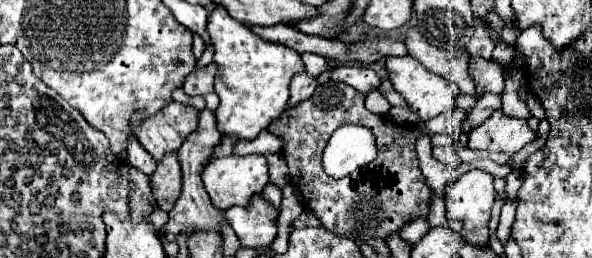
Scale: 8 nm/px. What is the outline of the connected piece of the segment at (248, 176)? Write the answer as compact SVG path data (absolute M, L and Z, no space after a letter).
M232 154L226 158L214 158L204 168L202 180L214 208L224 212L232 206L248 206L252 196L262 192L262 188L268 184L268 162L262 154L250 154L250 156Z

